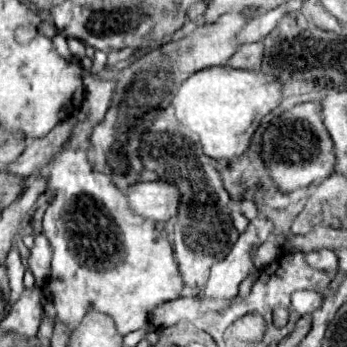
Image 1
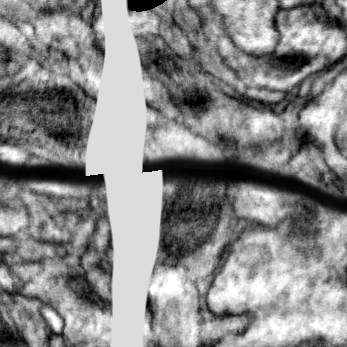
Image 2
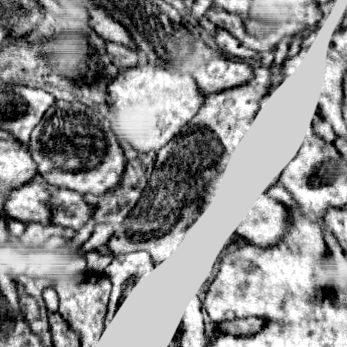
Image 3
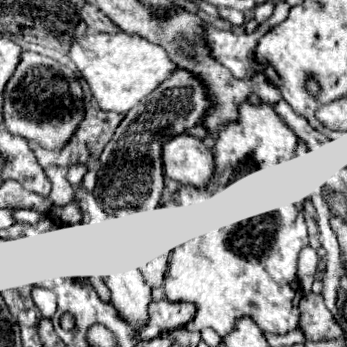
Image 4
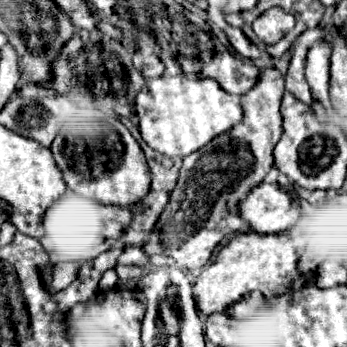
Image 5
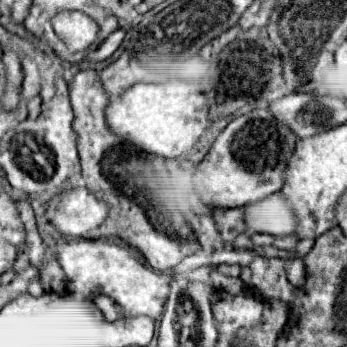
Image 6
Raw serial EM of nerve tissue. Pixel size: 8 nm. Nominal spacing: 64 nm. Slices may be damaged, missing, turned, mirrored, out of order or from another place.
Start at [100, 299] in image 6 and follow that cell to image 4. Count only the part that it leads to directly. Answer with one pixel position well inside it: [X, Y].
[163, 316]

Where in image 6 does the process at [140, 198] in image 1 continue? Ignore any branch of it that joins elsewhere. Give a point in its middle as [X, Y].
[76, 212]

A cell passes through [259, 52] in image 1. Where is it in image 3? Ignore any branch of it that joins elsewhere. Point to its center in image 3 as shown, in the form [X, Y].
[123, 57]

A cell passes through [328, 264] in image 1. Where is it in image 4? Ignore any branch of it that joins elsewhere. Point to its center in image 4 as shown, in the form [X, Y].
[19, 216]

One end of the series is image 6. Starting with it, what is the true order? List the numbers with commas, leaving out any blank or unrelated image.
6, 5, 3, 2, 4, 1

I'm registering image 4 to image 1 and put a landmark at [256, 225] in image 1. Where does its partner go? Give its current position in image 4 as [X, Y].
[76, 182]

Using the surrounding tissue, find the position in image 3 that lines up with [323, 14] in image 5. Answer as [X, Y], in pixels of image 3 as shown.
[317, 19]

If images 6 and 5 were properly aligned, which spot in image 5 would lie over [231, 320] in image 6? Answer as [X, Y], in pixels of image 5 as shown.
[128, 320]

